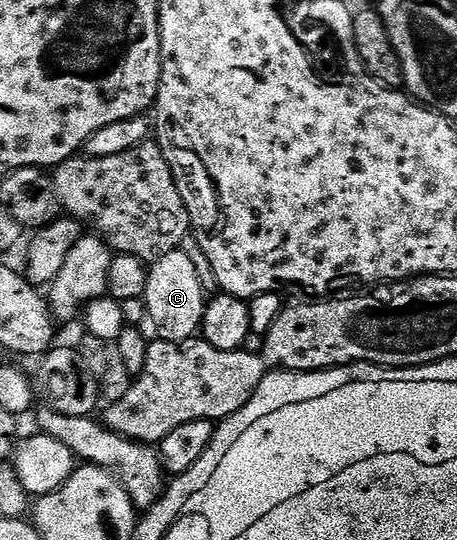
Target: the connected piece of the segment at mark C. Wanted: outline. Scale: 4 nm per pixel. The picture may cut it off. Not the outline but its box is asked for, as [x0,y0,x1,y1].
[143,249,206,342]

